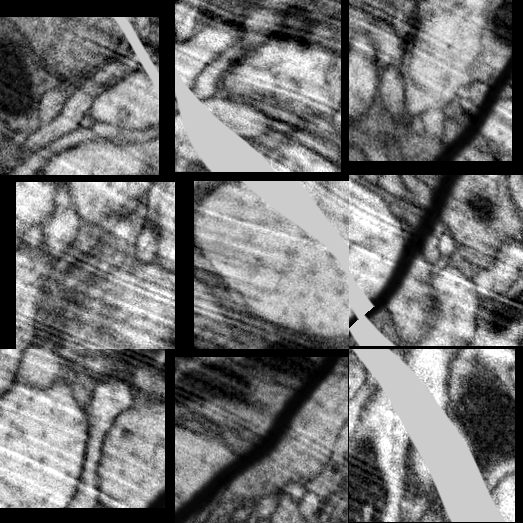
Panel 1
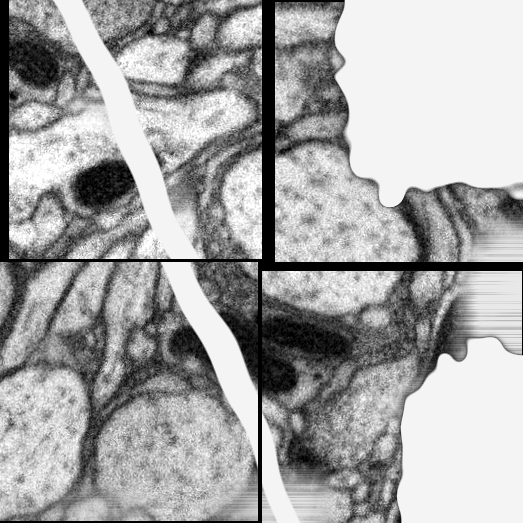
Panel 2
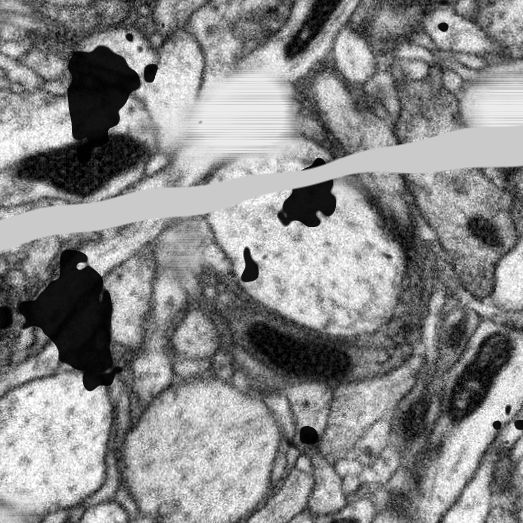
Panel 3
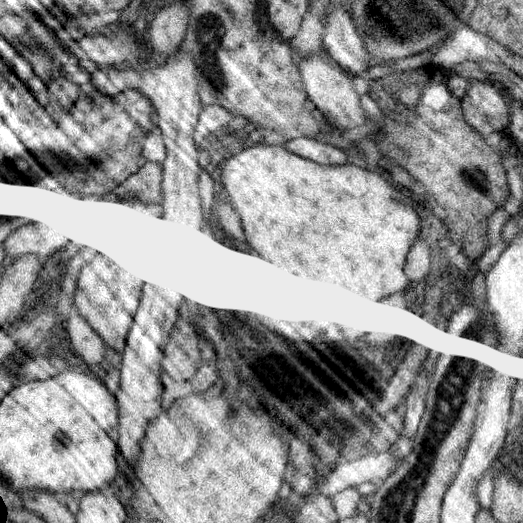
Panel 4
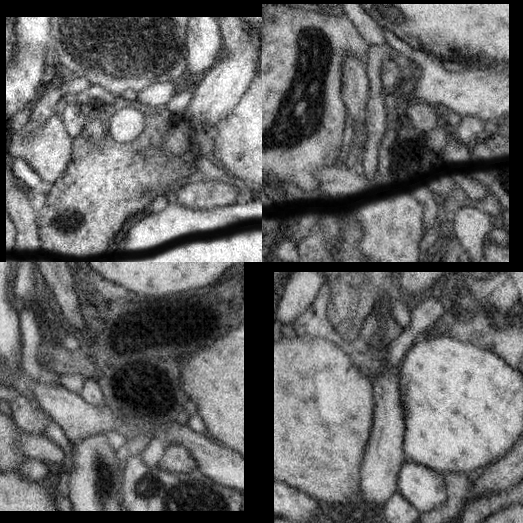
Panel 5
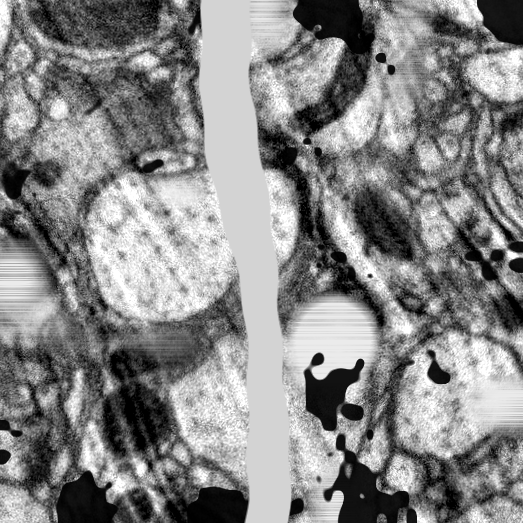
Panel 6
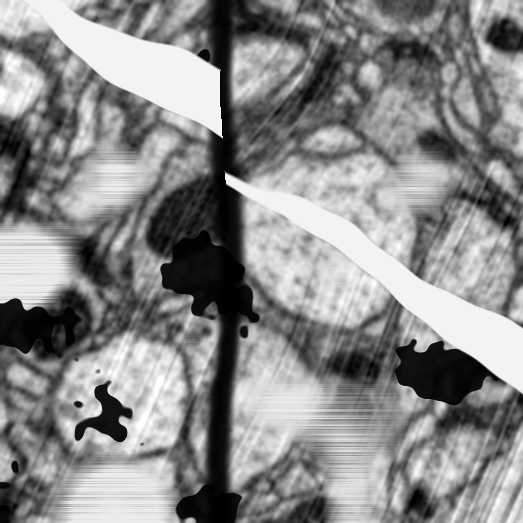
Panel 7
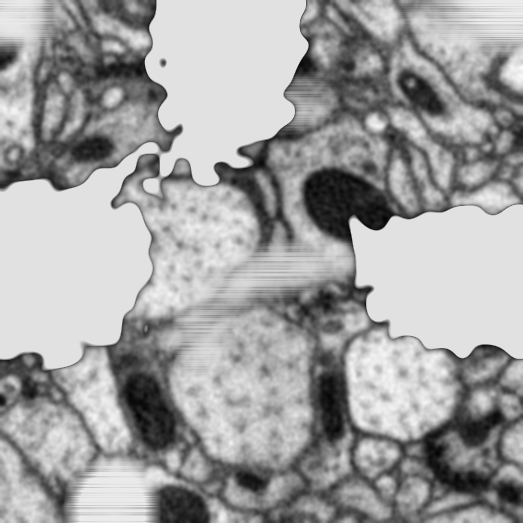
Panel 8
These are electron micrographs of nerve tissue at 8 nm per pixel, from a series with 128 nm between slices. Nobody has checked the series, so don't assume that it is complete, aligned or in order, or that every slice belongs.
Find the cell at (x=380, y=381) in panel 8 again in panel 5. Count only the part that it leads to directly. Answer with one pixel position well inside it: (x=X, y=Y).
(x=464, y=407)

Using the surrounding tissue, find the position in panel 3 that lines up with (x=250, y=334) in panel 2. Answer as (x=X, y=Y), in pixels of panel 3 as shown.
(x=238, y=348)

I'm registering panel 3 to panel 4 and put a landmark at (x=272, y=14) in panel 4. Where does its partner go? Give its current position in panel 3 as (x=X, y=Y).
(x=270, y=11)

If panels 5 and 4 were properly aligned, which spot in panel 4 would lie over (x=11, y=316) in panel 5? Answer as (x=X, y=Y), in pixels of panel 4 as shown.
(x=493, y=336)

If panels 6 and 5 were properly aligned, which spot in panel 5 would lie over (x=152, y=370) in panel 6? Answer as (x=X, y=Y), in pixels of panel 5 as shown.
(x=145, y=344)

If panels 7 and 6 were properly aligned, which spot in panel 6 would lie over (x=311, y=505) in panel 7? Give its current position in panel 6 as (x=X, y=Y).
(x=151, y=493)

